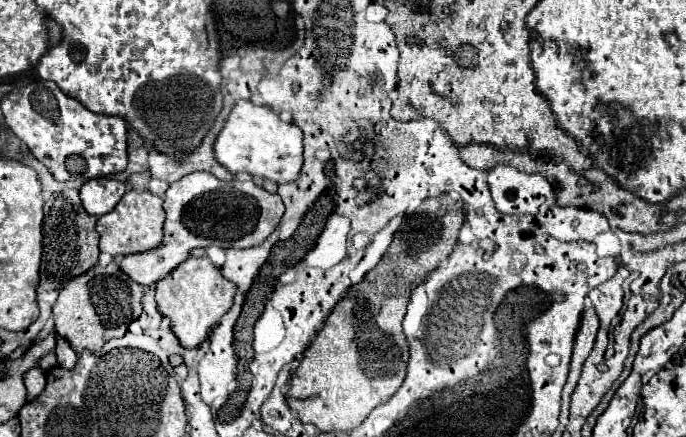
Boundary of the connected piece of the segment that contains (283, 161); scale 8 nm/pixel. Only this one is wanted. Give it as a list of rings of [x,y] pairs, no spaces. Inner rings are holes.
[[[237,100],[225,126],[213,142],[215,160],[229,172],[247,172],[251,176],[261,176],[277,184],[293,182],[299,176],[303,164],[303,132],[295,124],[283,122],[271,108],[255,106],[249,100]]]

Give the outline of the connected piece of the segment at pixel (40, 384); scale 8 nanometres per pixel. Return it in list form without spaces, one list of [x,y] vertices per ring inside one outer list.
[[[31,368],[25,372],[23,376],[27,392],[29,392],[29,400],[33,400],[43,388],[45,388],[45,374],[41,372],[41,368]]]

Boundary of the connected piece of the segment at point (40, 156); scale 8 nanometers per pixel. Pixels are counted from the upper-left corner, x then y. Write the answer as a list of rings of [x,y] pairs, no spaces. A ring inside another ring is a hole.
[[[37,80],[37,82],[31,82],[11,94],[7,94],[1,102],[1,110],[5,114],[5,122],[15,132],[15,136],[25,140],[31,154],[37,160],[41,160],[49,168],[49,172],[55,176],[55,180],[59,180],[59,182],[111,176],[111,174],[123,172],[129,164],[127,122],[121,116],[105,116],[105,114],[95,114],[95,112],[87,110],[85,106],[81,106],[81,102],[77,102],[75,98],[61,92],[53,82]]]

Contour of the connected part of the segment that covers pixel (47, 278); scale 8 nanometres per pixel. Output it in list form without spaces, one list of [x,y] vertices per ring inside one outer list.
[[[45,204],[43,220],[43,264],[41,284],[43,290],[59,290],[63,284],[85,274],[97,264],[99,236],[95,232],[95,216],[89,216],[81,204]]]

